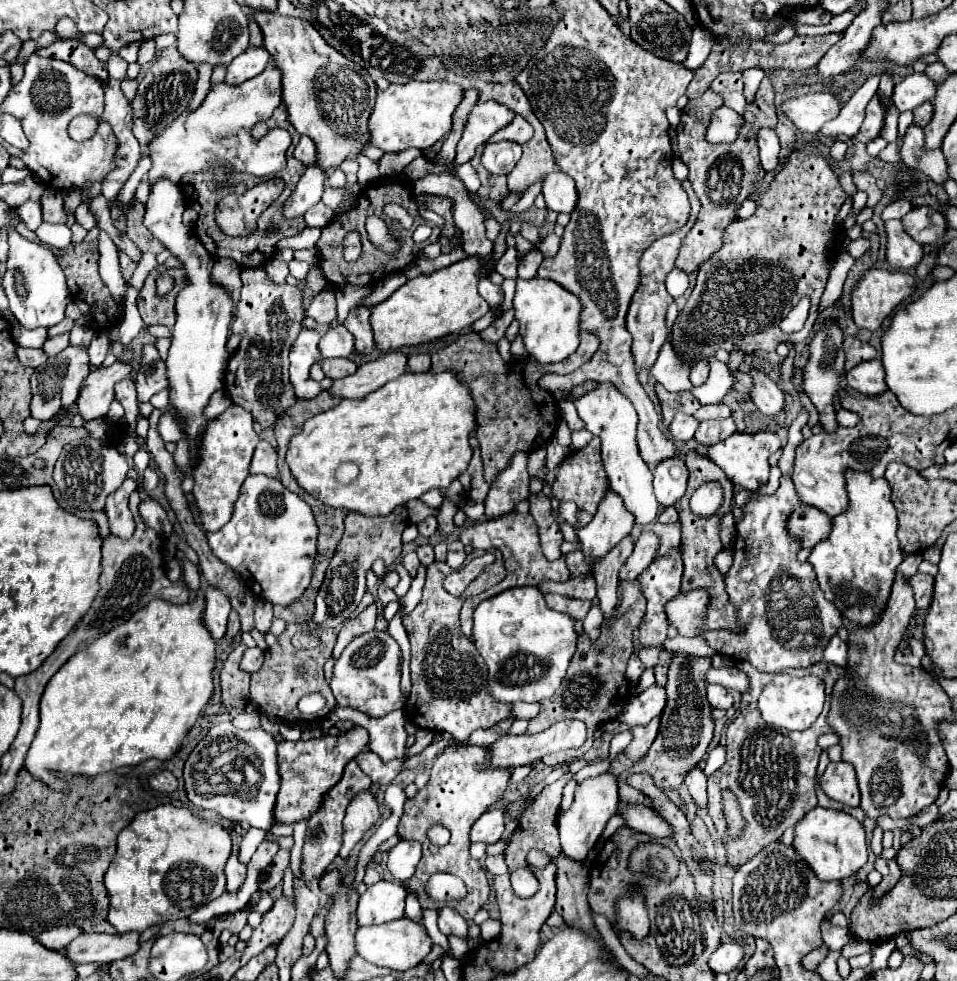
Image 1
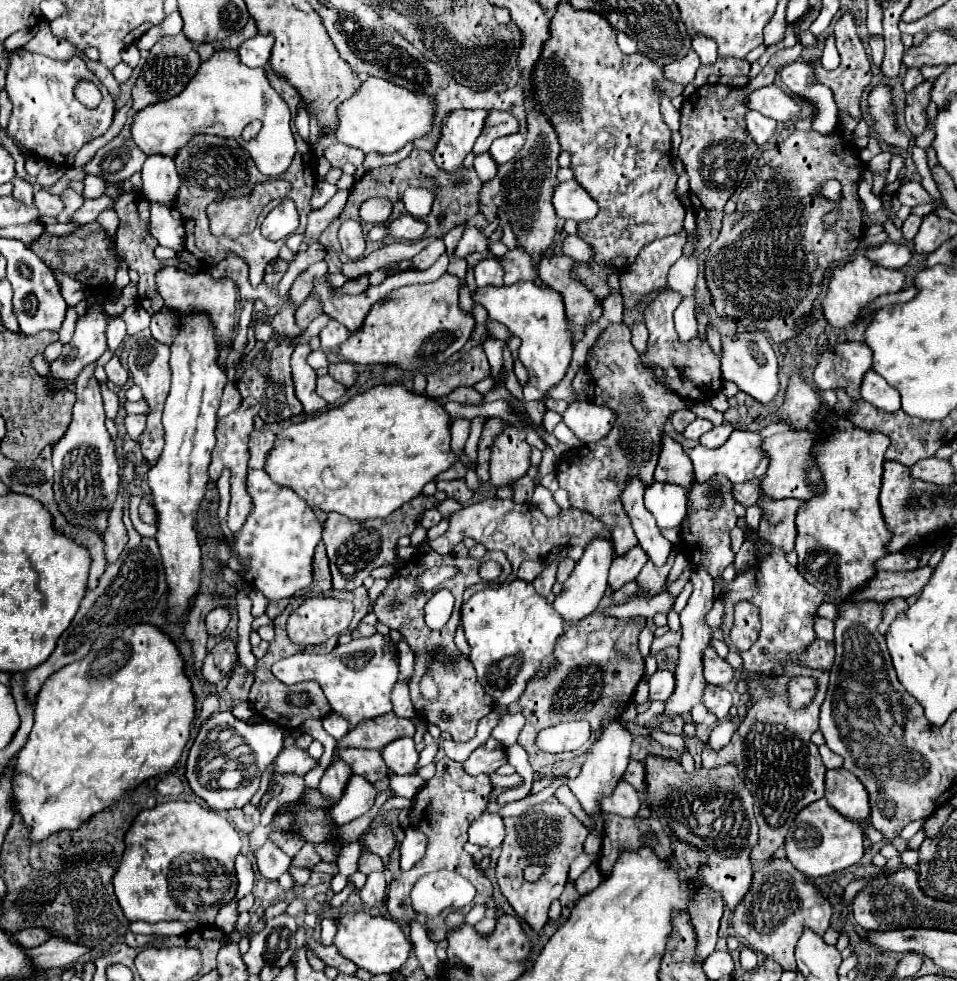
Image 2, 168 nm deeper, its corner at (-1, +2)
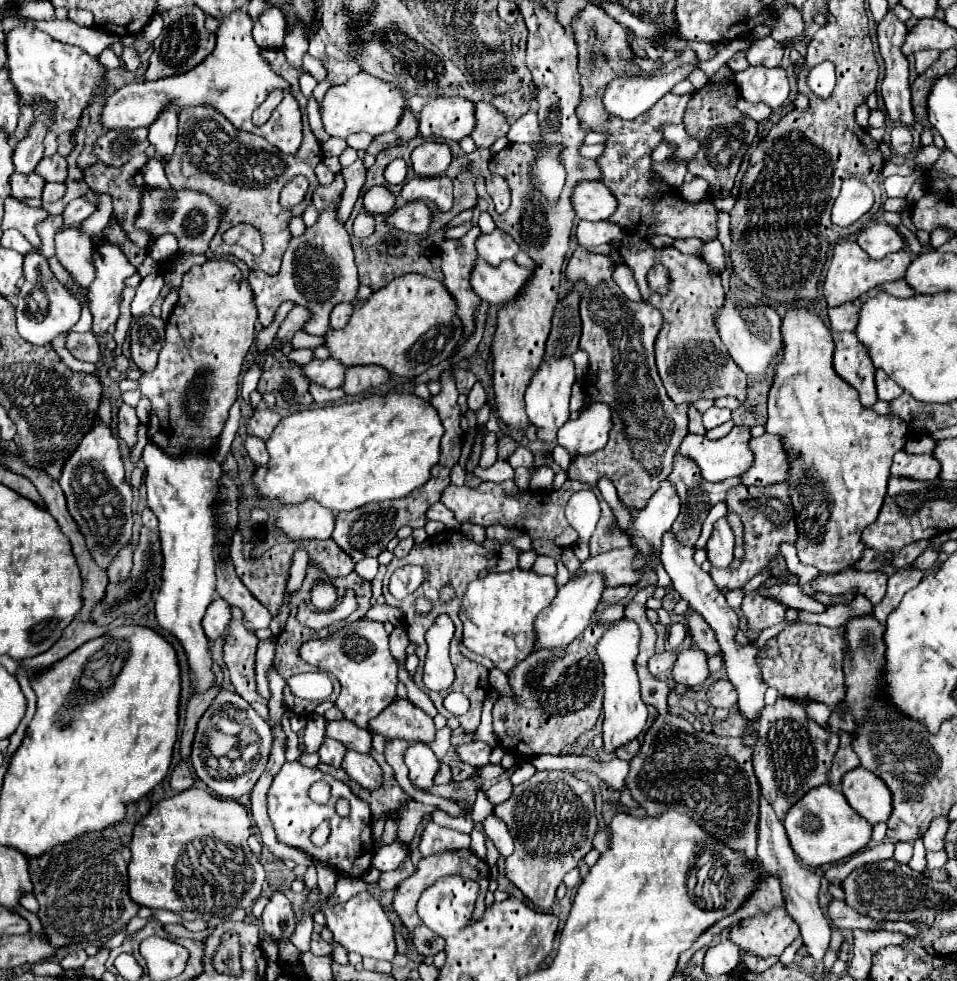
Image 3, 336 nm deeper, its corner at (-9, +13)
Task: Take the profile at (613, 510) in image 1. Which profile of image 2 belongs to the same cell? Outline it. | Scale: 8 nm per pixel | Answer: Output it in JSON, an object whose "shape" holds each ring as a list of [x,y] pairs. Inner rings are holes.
{"shape":[[[597,537],[597,539],[587,543],[581,561],[577,561],[573,573],[563,583],[563,591],[553,601],[553,607],[561,613],[565,623],[567,621],[579,621],[597,609],[597,605],[599,605],[599,601],[607,589],[607,573],[609,573],[609,567],[613,563],[613,557],[615,557],[615,551],[613,551],[613,545],[609,539]]]}

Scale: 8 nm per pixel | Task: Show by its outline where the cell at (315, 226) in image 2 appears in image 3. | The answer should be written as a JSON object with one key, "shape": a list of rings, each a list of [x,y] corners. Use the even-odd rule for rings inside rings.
{"shape":[[[337,172],[335,174],[335,180],[329,184],[329,186],[323,186],[319,184],[313,192],[313,204],[317,210],[323,210],[329,202],[339,202],[341,200],[341,192],[345,188],[345,182],[343,182],[343,176]]]}

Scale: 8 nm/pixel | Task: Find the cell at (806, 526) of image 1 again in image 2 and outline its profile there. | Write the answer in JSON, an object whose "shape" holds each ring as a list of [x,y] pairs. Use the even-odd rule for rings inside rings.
{"shape":[[[759,499],[763,507],[763,517],[759,523],[759,537],[769,541],[775,547],[783,547],[785,551],[793,551],[795,547],[795,515],[803,505],[799,499]]]}

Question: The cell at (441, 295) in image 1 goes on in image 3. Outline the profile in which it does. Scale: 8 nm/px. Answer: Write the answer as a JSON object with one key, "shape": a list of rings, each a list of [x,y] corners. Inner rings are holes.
{"shape":[[[405,274],[401,278],[395,278],[385,288],[373,292],[367,300],[363,300],[363,302],[359,300],[343,330],[329,328],[329,332],[325,332],[325,346],[331,354],[331,358],[339,360],[347,368],[375,364],[375,366],[387,368],[389,372],[393,372],[397,376],[413,378],[413,376],[423,374],[431,366],[441,364],[455,350],[455,344],[459,342],[459,338],[463,334],[463,326],[455,312],[457,312],[457,306],[441,282],[425,278],[421,274]]]}

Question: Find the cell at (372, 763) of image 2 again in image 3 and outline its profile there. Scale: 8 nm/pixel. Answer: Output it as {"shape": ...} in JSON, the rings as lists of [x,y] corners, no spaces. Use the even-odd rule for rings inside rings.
{"shape":[[[333,720],[325,724],[325,736],[339,740],[345,744],[345,748],[355,752],[369,752],[371,750],[371,734],[355,724],[351,720]]]}

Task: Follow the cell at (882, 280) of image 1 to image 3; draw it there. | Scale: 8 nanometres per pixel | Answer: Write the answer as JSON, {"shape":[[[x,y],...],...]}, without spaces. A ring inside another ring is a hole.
{"shape":[[[839,240],[833,246],[833,258],[831,258],[831,266],[827,270],[825,282],[823,282],[823,296],[827,300],[829,306],[839,306],[845,302],[855,300],[857,296],[861,296],[863,292],[883,284],[883,282],[893,282],[893,280],[901,280],[907,272],[911,258],[905,250],[899,250],[895,254],[887,254],[881,260],[873,260],[867,256],[867,252],[853,240]]]}

